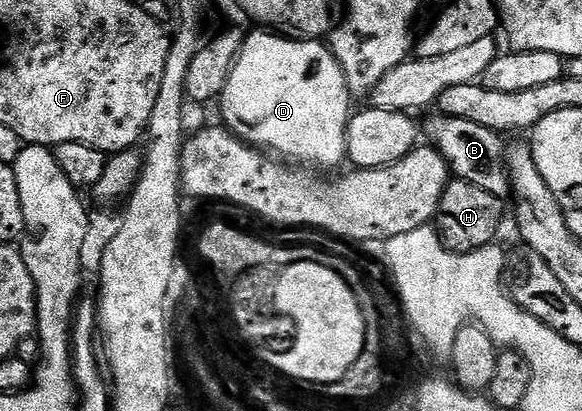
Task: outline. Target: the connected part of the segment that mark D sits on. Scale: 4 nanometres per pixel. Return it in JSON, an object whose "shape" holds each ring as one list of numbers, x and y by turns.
{"shape":[[276,32,260,33,264,34,247,35,239,58,229,72,223,93,218,98,218,107,224,113,223,125,248,145,265,152,275,152,284,160,301,158,304,161,301,163,312,168,336,166,340,161,343,163,346,158,350,95,346,76,331,49,320,40,297,40]]}

